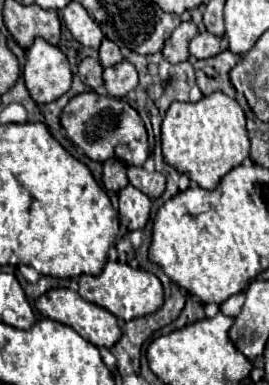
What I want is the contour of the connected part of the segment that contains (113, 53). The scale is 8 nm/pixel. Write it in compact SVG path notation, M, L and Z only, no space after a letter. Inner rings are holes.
M105 38L105 40L101 42L101 48L99 48L99 62L101 62L101 66L107 68L107 66L113 66L113 64L117 64L117 62L121 62L121 60L123 60L123 56L121 56L119 46Z

